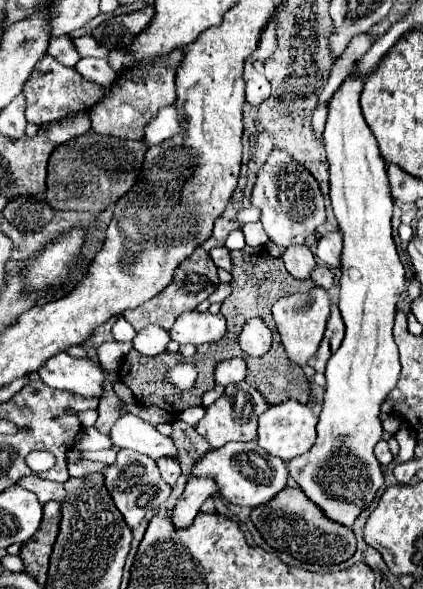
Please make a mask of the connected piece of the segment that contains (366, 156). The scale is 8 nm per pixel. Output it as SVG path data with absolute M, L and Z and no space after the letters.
M356 68L344 80L338 92L332 96L330 114L328 114L324 134L322 134L326 154L328 154L328 164L330 164L330 202L332 202L334 216L340 224L340 230L344 234L338 308L346 326L346 336L342 340L342 346L330 356L328 366L326 366L326 394L324 394L324 406L320 412L316 444L310 448L308 454L298 456L288 462L290 476L302 488L302 492L312 502L316 502L330 520L344 524L348 528L354 524L358 514L370 506L376 492L384 484L382 466L374 456L374 446L376 442L382 440L382 432L384 432L382 420L380 420L380 406L386 402L388 394L396 388L396 382L400 376L400 358L398 358L398 346L392 336L392 328L394 328L398 296L406 290L406 270L400 262L400 256L392 240L392 226L390 226L392 196L388 190L386 162L378 150L378 142L374 134L370 132L362 116L360 104L358 104L364 80L356 78L354 74L356 74Z

